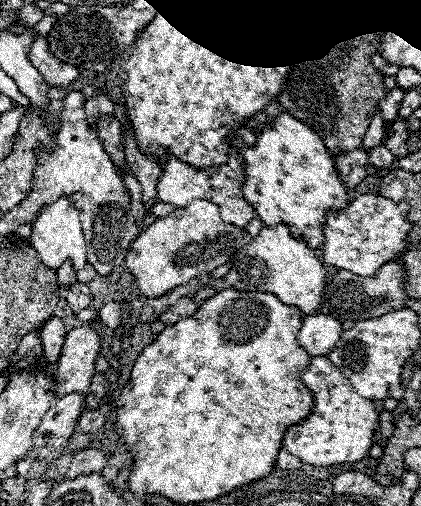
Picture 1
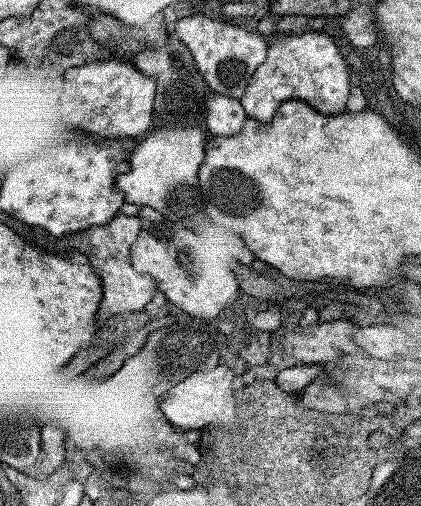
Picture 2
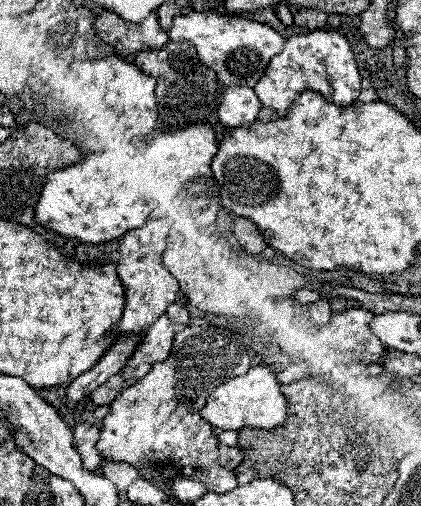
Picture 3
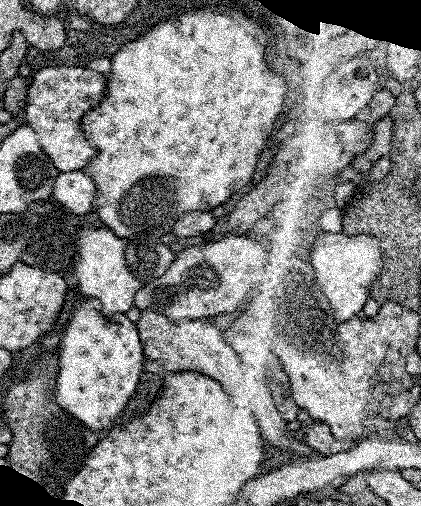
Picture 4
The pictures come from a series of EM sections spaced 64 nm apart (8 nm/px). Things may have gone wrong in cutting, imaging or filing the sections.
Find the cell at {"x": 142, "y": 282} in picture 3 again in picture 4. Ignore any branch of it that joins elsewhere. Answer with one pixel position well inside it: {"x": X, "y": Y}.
{"x": 187, "y": 344}

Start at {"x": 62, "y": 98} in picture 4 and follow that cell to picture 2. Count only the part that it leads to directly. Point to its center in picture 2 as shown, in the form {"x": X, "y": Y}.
{"x": 308, "y": 65}

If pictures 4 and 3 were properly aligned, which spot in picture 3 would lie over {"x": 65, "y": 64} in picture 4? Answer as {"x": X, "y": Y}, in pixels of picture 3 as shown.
{"x": 356, "y": 57}

